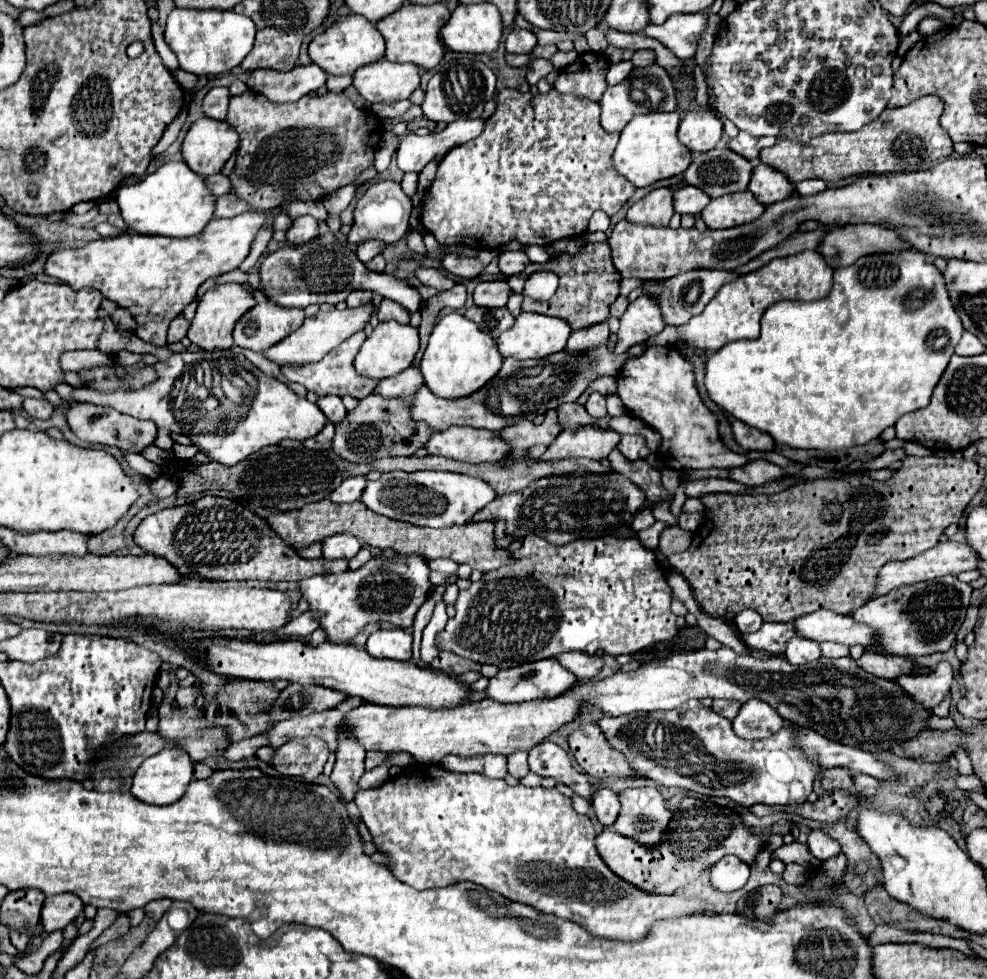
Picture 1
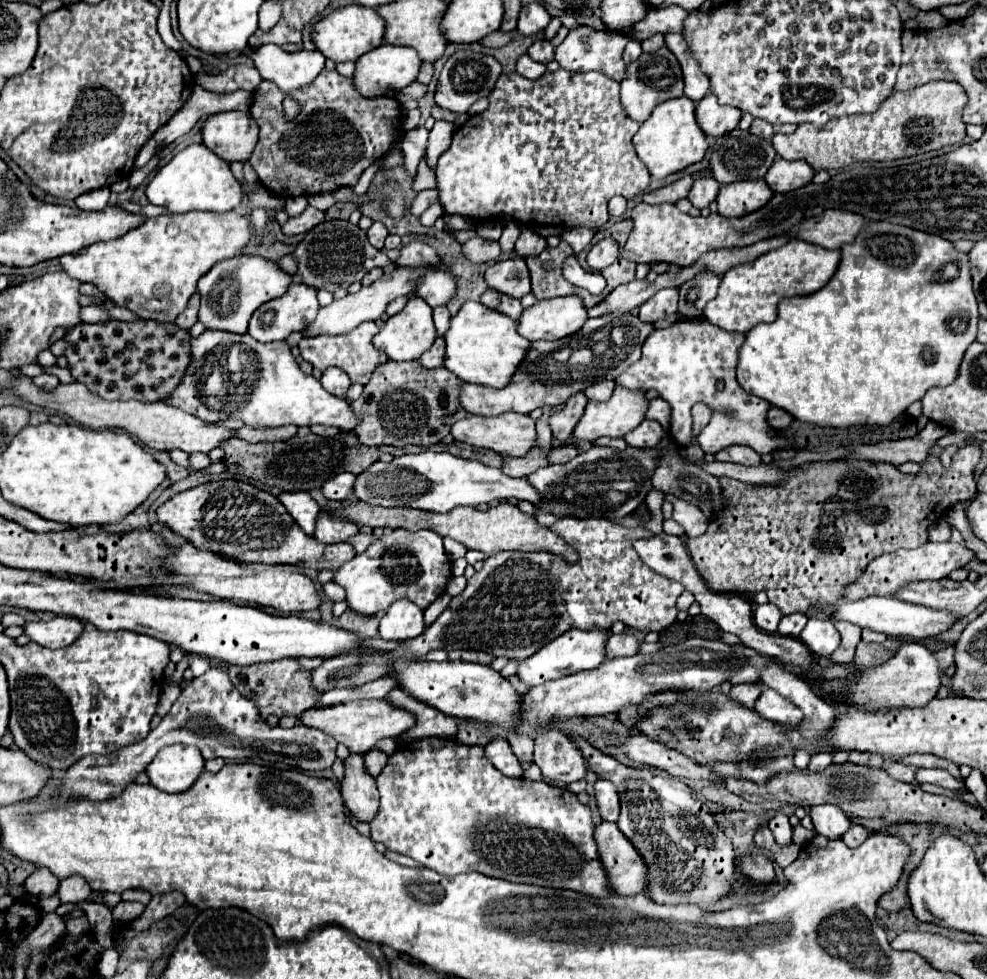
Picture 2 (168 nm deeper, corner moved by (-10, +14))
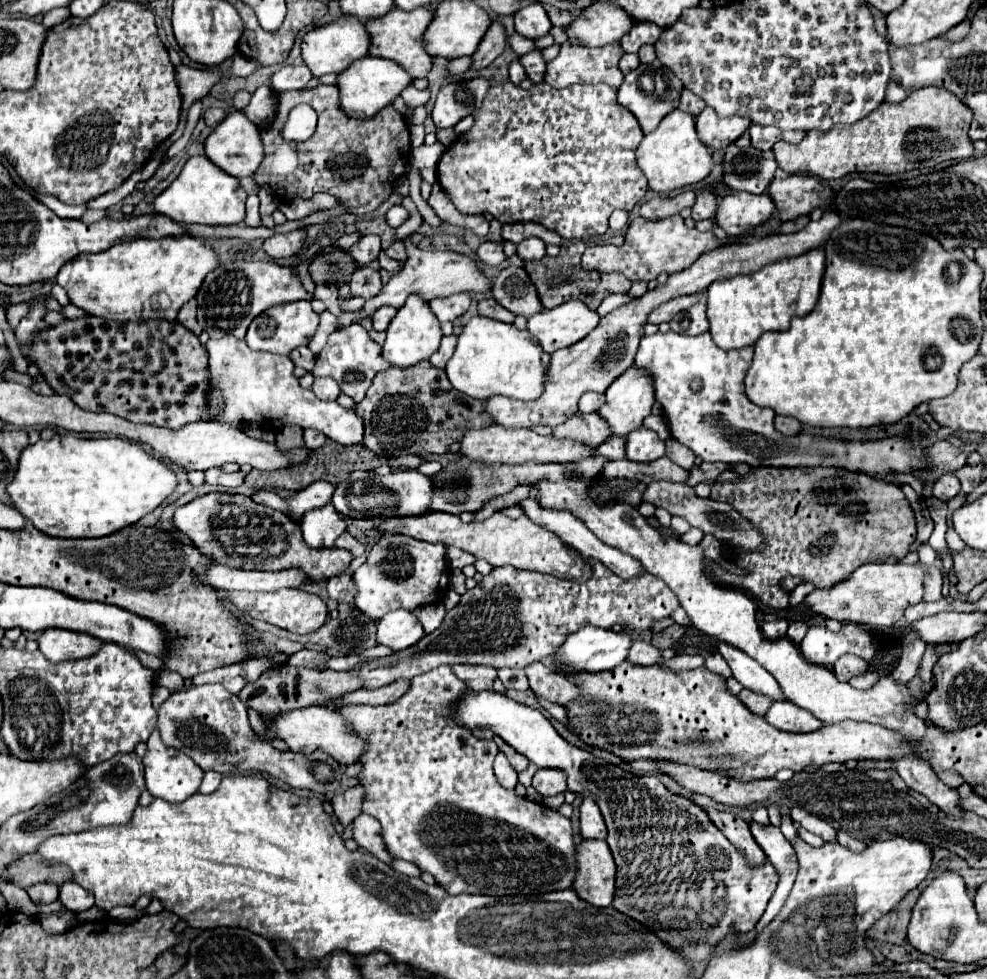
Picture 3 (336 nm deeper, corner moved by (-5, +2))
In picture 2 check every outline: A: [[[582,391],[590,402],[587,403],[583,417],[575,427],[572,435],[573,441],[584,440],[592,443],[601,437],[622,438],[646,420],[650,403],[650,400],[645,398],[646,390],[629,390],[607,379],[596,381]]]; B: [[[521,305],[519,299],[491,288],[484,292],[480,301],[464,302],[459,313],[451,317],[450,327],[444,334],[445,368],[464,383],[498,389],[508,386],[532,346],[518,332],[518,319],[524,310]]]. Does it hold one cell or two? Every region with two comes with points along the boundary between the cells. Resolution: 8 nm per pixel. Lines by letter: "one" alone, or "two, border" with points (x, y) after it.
A: two, border (616, 385), (612, 390), (612, 394), (607, 399), (590, 400)
B: two, border (479, 301), (491, 309), (495, 309), (517, 320)

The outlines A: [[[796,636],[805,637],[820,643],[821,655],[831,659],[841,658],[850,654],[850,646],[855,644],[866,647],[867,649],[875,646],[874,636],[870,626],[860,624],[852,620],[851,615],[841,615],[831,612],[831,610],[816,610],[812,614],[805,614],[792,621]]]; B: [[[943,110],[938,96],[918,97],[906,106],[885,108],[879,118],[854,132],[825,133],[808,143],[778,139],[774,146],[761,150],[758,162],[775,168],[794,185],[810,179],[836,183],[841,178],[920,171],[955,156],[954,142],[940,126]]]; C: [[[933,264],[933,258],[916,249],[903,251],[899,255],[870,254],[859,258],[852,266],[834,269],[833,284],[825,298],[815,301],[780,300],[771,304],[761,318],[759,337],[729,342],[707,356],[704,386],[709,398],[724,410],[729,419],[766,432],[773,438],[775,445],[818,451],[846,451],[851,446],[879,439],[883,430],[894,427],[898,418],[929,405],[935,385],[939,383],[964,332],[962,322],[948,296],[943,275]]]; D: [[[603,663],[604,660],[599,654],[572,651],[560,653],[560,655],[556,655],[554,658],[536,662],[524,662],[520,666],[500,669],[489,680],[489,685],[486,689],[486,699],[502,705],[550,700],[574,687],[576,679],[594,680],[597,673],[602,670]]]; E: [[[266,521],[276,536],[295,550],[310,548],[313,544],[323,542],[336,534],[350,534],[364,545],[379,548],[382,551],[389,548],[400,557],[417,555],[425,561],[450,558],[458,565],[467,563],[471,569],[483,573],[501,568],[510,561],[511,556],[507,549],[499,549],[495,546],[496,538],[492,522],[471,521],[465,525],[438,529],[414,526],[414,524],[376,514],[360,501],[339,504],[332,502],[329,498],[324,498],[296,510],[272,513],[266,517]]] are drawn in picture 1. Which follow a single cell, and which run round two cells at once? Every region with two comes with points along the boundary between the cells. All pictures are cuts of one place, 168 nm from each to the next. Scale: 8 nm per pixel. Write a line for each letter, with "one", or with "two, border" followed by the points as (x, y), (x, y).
A: two, border (820, 643), (827, 640), (849, 646)
B: one
C: one
D: two, border (553, 659), (568, 669), (576, 678)
E: one

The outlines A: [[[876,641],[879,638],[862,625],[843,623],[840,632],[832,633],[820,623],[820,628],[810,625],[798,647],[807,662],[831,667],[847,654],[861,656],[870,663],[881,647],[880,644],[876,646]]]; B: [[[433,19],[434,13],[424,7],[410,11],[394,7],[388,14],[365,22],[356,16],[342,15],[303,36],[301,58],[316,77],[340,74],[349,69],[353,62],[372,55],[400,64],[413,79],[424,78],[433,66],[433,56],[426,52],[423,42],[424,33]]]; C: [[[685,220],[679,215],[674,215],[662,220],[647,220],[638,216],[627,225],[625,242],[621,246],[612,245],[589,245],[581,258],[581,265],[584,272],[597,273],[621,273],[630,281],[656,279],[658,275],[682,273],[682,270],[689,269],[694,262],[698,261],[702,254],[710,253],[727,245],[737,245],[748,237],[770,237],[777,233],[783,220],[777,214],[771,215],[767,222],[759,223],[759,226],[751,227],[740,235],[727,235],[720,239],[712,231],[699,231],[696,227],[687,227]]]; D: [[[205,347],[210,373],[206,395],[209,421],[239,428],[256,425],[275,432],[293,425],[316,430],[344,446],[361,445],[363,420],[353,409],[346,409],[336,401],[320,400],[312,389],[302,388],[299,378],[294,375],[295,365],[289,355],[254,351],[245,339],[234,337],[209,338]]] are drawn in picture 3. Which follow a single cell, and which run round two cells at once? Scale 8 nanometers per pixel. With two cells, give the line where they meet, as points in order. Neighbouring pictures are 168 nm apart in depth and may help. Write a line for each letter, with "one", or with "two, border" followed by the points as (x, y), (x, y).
A: one
B: two, border (364, 22), (370, 39), (369, 54)
C: one
D: one

